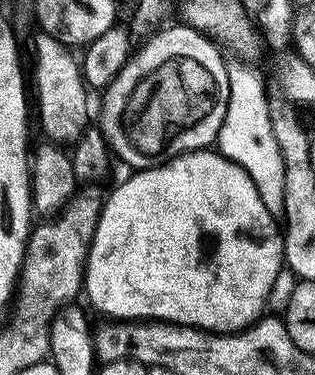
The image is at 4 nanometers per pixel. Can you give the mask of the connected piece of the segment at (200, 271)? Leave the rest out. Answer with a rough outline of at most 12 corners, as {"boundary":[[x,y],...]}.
{"boundary":[[216,150],[103,201],[83,295],[116,322],[242,332],[285,267]]}

